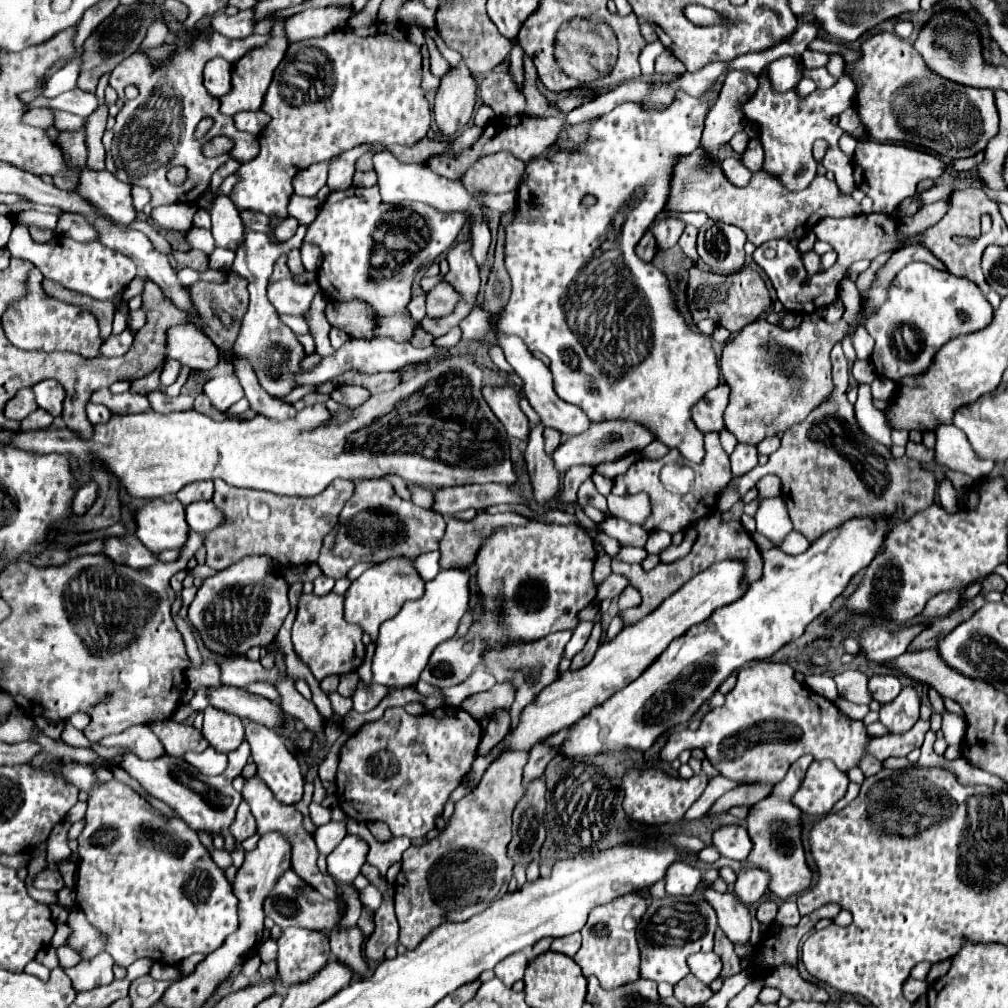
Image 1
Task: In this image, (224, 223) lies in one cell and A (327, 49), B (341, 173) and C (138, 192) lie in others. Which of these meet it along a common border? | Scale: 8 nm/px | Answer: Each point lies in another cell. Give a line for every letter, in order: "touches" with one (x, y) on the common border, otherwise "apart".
A: touches (234, 203)
B: apart
C: apart

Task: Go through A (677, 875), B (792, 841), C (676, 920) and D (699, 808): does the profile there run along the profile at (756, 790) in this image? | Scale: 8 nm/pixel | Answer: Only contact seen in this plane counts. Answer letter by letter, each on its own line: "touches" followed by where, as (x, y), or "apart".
A: apart
B: touches (764, 796)
C: apart
D: touches (720, 797)

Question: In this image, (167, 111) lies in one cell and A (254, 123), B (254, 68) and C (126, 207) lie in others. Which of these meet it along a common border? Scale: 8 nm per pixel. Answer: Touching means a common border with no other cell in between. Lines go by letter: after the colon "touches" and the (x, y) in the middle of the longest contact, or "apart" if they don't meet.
A: touches (242, 130)
B: touches (254, 47)
C: touches (117, 178)

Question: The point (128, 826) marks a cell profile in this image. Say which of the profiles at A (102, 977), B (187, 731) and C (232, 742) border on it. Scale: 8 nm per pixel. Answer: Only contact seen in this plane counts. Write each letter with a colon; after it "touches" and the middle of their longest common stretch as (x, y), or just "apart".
A: touches (111, 956)
B: apart
C: apart

